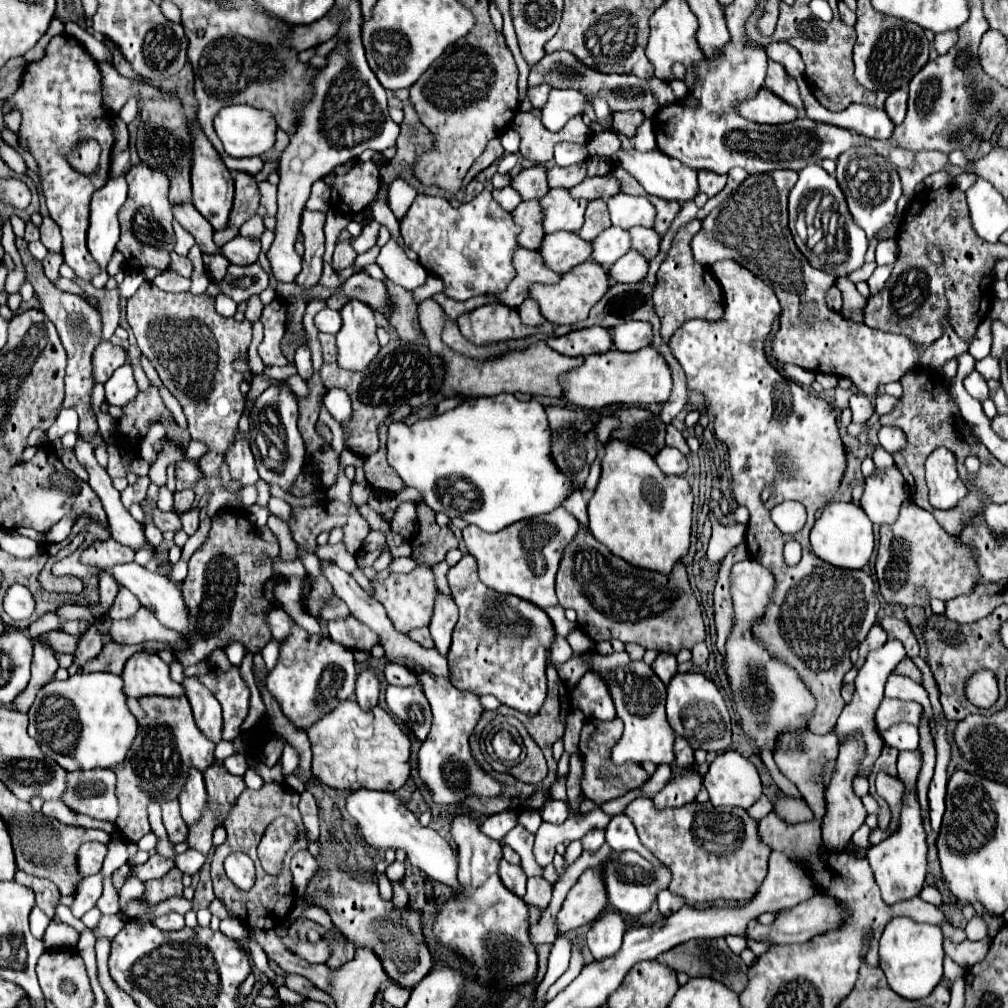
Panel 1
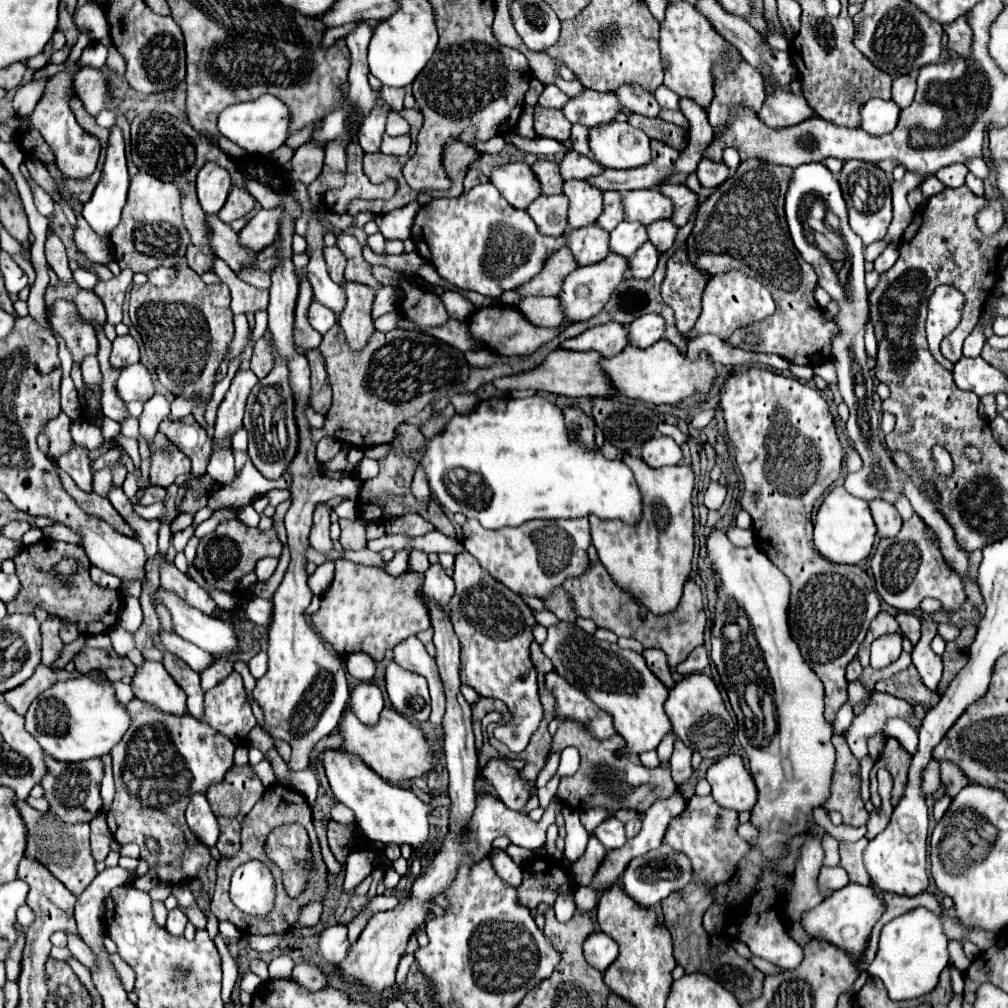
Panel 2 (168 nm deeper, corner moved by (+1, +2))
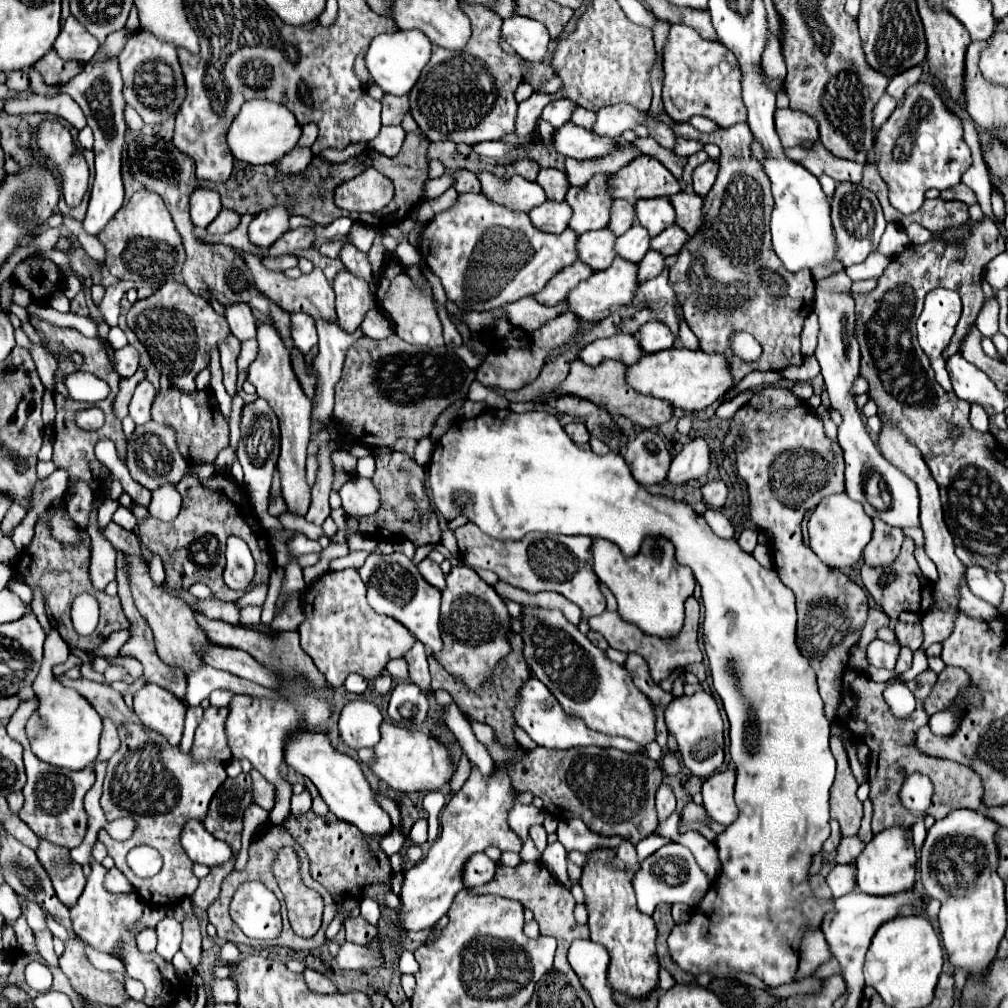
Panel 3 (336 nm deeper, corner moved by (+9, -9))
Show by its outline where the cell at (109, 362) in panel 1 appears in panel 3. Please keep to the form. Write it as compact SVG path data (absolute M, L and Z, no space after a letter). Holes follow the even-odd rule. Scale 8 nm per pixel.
M132 345L114 351L112 365L120 377L132 377L138 369L138 351Z

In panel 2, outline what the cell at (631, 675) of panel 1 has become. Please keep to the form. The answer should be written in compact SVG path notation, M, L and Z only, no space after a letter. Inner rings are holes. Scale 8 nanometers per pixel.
M558 622L550 626L548 638L540 648L564 680L580 688L600 710L612 714L614 728L626 740L628 752L642 754L656 750L662 738L672 730L664 712L668 690L656 680L656 676L652 676L642 654L622 650L618 644L602 642L594 634L586 634L574 622Z

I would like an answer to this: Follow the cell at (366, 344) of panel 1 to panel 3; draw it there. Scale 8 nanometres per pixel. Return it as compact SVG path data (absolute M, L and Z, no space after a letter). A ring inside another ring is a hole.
M350 271L338 273L332 287L336 291L338 325L346 333L354 333L364 321L366 313L376 307L374 293L364 279L354 277Z

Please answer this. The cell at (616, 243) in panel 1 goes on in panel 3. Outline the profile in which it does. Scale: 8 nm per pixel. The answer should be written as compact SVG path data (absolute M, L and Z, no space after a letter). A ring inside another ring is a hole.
M632 225L624 235L620 235L616 239L614 251L618 257L632 261L632 263L640 263L640 259L644 257L644 253L650 249L650 235L642 225Z

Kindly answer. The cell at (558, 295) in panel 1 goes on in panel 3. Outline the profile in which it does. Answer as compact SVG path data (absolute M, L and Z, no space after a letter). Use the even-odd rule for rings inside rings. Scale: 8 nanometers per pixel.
M616 257L608 269L596 271L588 279L580 281L578 287L574 287L566 295L566 303L568 303L570 311L580 321L600 321L600 319L608 317L612 311L616 311L618 307L626 305L632 299L636 287L638 287L638 281L636 281L636 263L628 263L628 261L620 259L620 257Z

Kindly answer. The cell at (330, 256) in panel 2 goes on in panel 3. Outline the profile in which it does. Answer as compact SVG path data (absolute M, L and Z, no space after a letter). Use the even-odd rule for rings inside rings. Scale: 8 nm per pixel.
M238 251L240 257L246 261L248 269L252 271L252 279L256 283L256 289L260 289L268 299L272 299L278 307L282 307L288 313L294 311L304 311L316 319L326 319L326 321L336 321L336 311L334 311L334 291L332 285L328 283L328 279L324 277L322 269L314 267L314 271L310 275L300 275L298 279L288 279L282 271L270 271L262 265L260 257L246 253L246 251Z

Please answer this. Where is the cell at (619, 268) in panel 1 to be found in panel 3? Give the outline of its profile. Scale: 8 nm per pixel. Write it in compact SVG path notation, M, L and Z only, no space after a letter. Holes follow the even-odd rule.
M650 249L638 263L638 283L654 279L662 269L664 269L664 257L658 251Z

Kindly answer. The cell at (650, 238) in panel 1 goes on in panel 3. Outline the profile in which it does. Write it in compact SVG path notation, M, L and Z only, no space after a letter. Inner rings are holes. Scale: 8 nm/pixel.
M670 225L660 235L650 239L650 247L654 251L660 251L664 257L670 257L676 255L686 241L688 241L688 233L680 231L678 225Z

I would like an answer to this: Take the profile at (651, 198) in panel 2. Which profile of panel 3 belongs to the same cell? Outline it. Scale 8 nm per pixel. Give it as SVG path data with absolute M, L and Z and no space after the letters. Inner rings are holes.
M666 197L636 201L636 223L646 227L652 237L670 227L674 223L674 217L674 207Z

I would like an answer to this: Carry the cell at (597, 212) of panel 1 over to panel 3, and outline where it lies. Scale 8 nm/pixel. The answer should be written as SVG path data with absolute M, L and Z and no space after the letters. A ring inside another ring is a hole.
M616 199L612 203L608 229L612 229L614 235L622 235L624 231L628 231L632 227L632 223L634 223L634 203Z

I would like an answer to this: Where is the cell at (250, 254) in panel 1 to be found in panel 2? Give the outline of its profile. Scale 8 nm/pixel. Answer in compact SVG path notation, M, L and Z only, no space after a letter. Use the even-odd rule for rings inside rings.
M276 206L272 210L260 210L240 232L240 242L246 248L252 248L254 252L264 250L270 246L278 236L278 220L280 220L282 208Z

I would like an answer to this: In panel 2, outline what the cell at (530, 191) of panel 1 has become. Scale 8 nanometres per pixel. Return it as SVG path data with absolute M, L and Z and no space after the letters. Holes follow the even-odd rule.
M538 160L534 166L534 174L538 176L542 184L542 194L562 194L562 176L560 176L560 166L558 162L548 162L548 160Z

